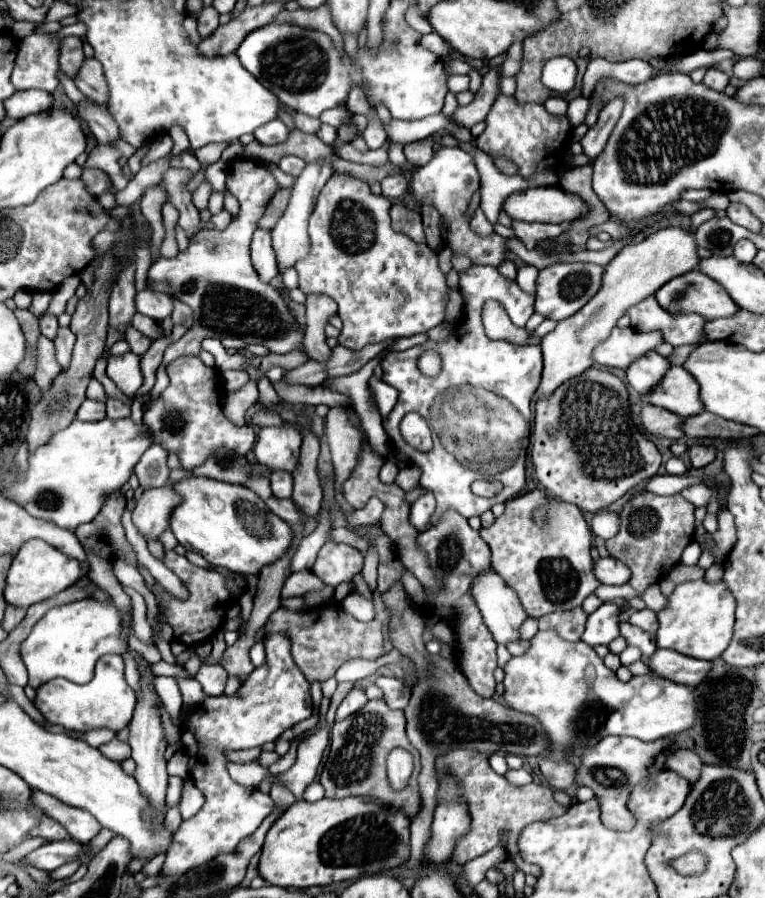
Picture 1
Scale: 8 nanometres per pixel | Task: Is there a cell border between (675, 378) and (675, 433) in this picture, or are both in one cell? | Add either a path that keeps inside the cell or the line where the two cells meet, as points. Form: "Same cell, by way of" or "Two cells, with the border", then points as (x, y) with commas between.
Two cells, with the border (645, 403), (657, 405), (658, 407), (663, 407), (664, 409), (669, 409), (670, 411), (673, 411), (674, 413), (677, 413), (680, 417), (684, 418)

